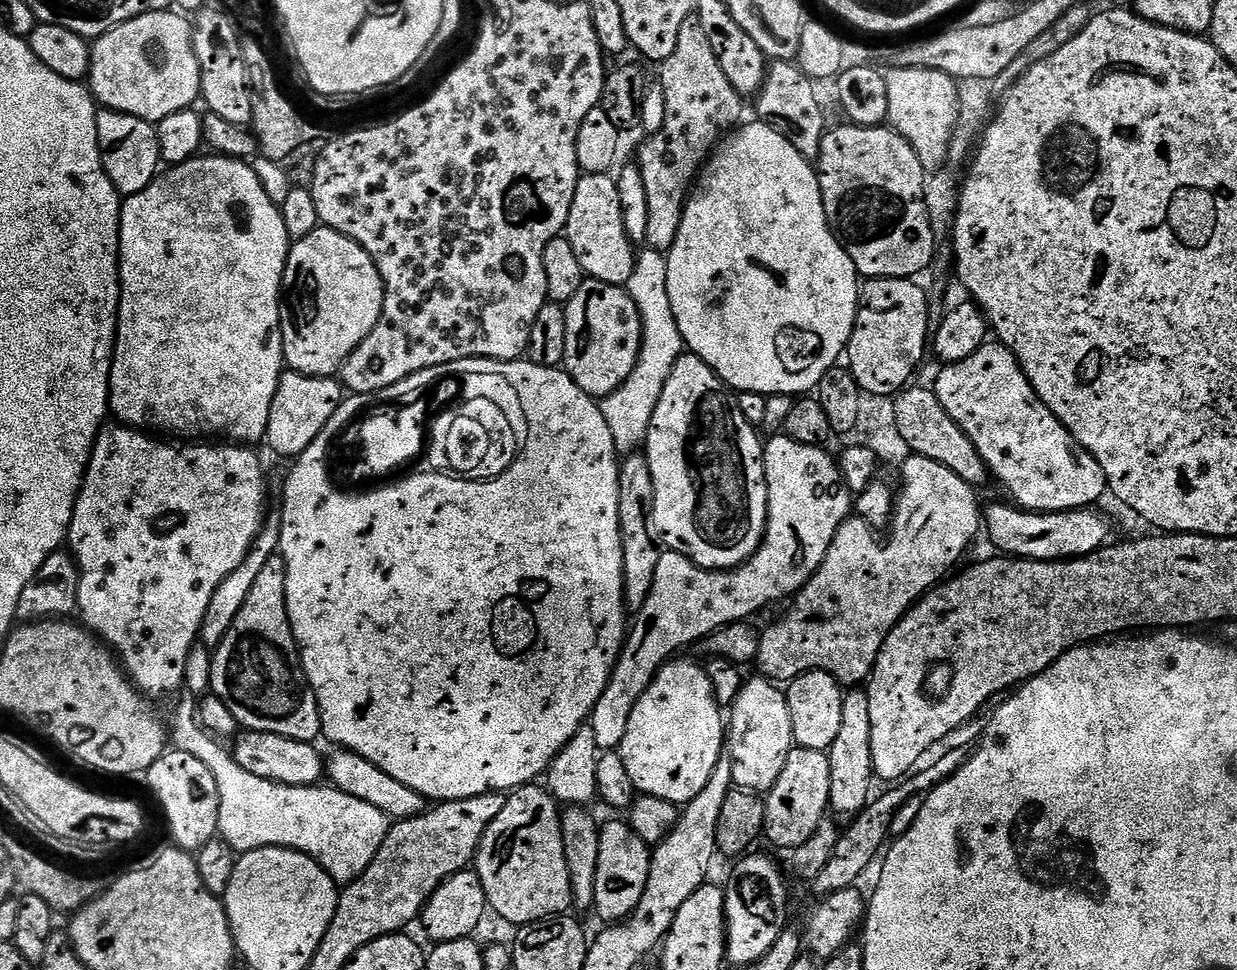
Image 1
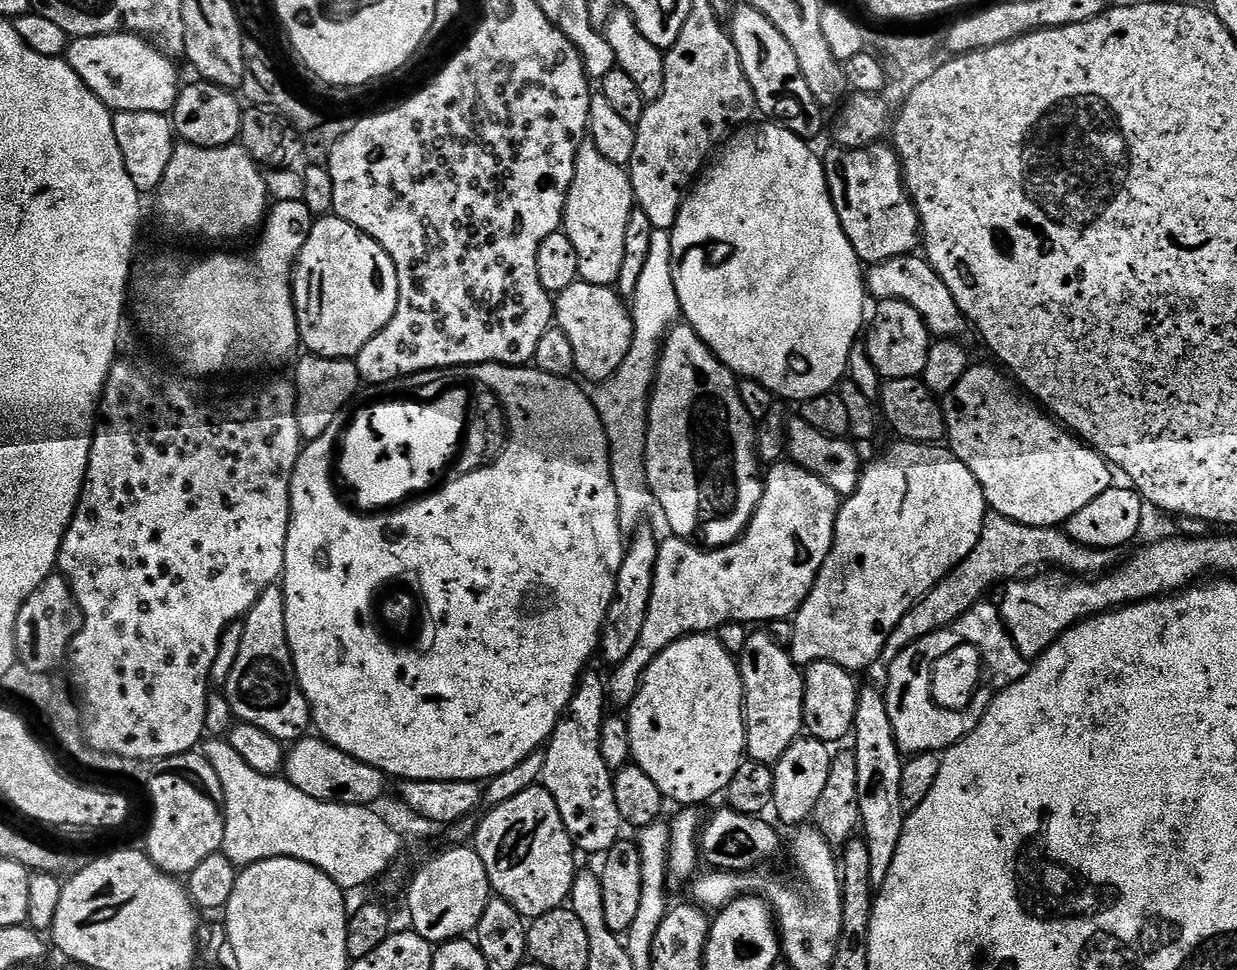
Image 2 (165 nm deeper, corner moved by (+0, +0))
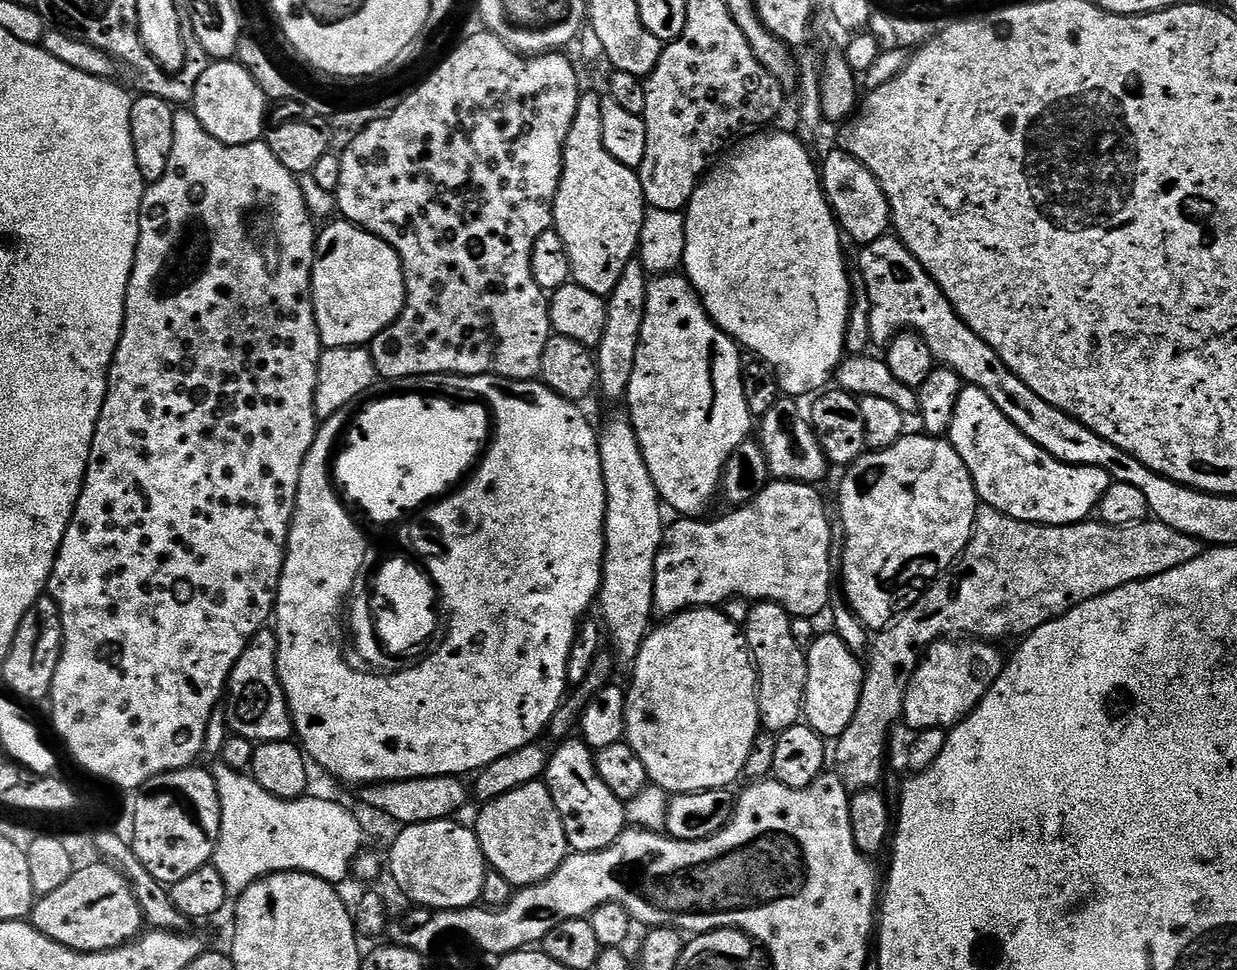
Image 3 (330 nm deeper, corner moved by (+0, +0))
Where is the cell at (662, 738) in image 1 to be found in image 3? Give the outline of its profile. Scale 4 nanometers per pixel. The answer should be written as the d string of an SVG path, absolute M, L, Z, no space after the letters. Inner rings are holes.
M719 607L689 608L686 612L679 612L676 616L657 623L642 642L634 663L631 665L632 685L627 685L626 695L626 733L627 743L642 758L642 766L646 766L648 778L659 788L666 789L669 794L682 792L705 792L711 788L727 789L737 779L741 779L746 758L750 754L750 746L754 746L754 738L762 731L760 726L760 711L758 710L758 694L756 693L756 665L752 663L752 656L748 652L748 643L744 637L741 625L730 622Z

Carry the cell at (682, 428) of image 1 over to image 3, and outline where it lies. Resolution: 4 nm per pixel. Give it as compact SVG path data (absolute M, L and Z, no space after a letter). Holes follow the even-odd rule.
M660 274L649 283L648 297L646 298L646 318L642 322L642 334L638 342L638 358L634 358L634 374L630 374L630 386L626 397L626 415L632 422L632 428L636 431L636 437L640 443L640 449L644 455L646 466L650 470L650 478L654 478L654 486L658 490L661 501L668 504L684 518L700 518L712 504L712 499L718 496L724 468L728 459L734 453L735 448L744 440L749 439L754 428L754 417L746 406L746 394L742 394L742 374L740 373L741 349L736 341L732 340L720 329L708 316L700 295L694 290L694 286L683 274Z

